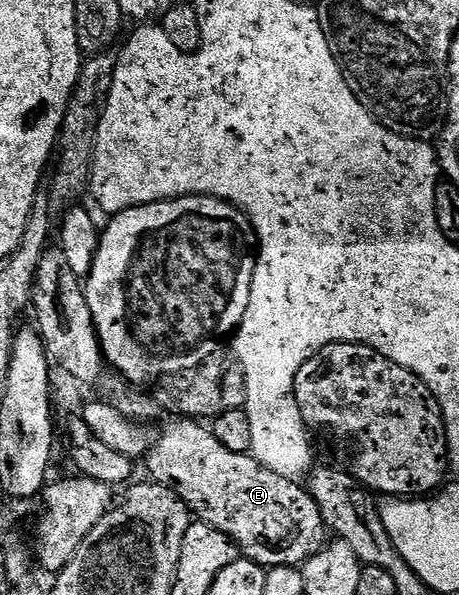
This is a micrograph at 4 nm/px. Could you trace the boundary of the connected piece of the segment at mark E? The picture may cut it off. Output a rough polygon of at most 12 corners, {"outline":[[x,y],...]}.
{"outline":[[171,420],[154,483],[268,569],[329,540],[302,483]]}

